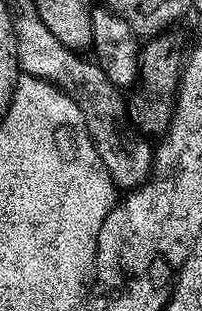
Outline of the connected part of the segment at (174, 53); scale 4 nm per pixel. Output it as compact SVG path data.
M165 32L160 36L153 36L144 43L141 50L141 73L137 85L127 102L127 109L132 122L142 135L164 135L169 128L169 121L173 119L173 103L177 100L177 86L181 83L181 68L183 65L183 50L181 42L175 35Z

